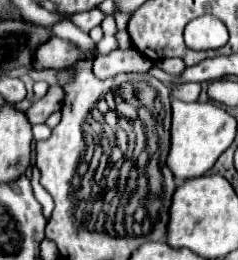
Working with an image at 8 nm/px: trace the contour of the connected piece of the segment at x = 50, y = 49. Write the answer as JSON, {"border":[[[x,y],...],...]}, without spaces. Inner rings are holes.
{"border":[[[51,36],[39,50],[35,50],[35,58],[31,60],[31,68],[47,70],[47,68],[65,68],[77,62],[81,52],[67,40]]]}

